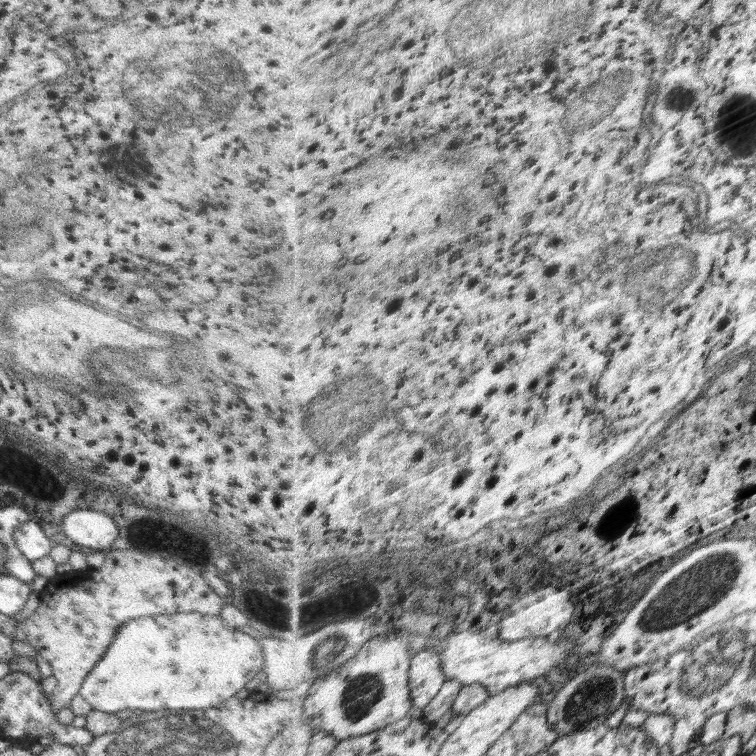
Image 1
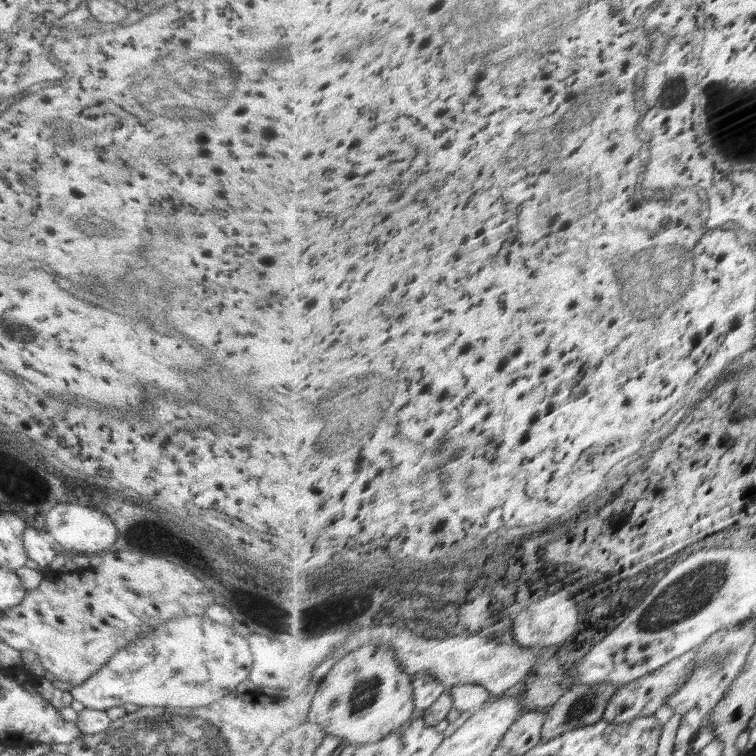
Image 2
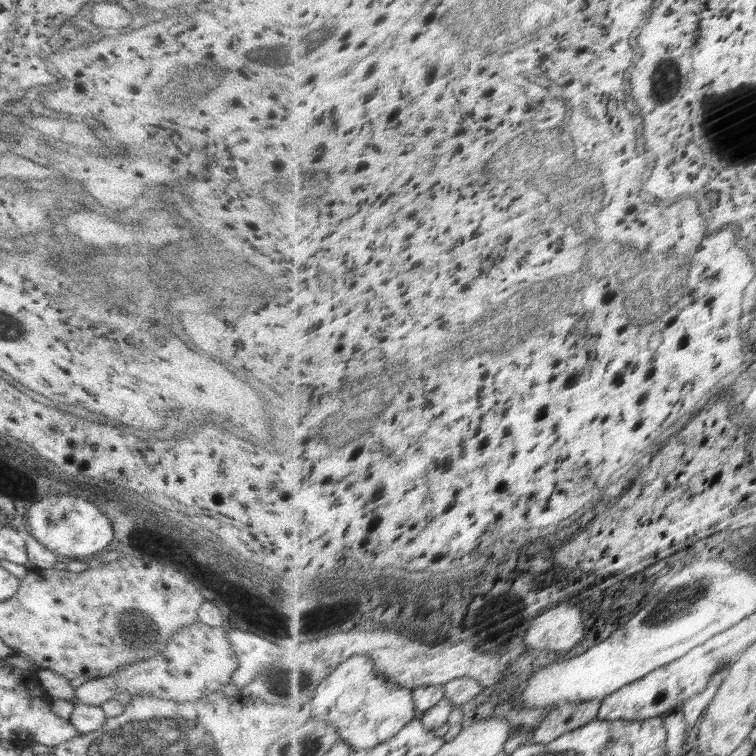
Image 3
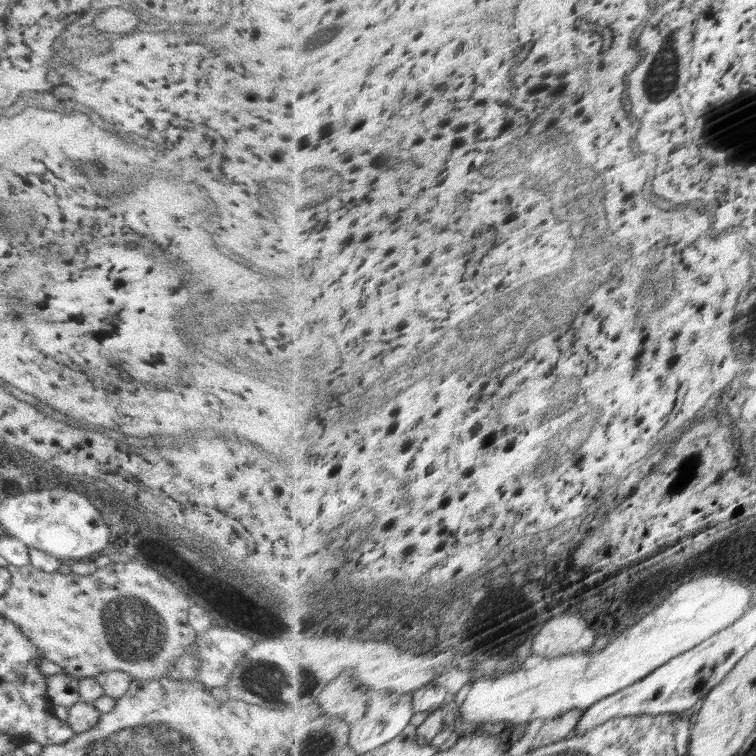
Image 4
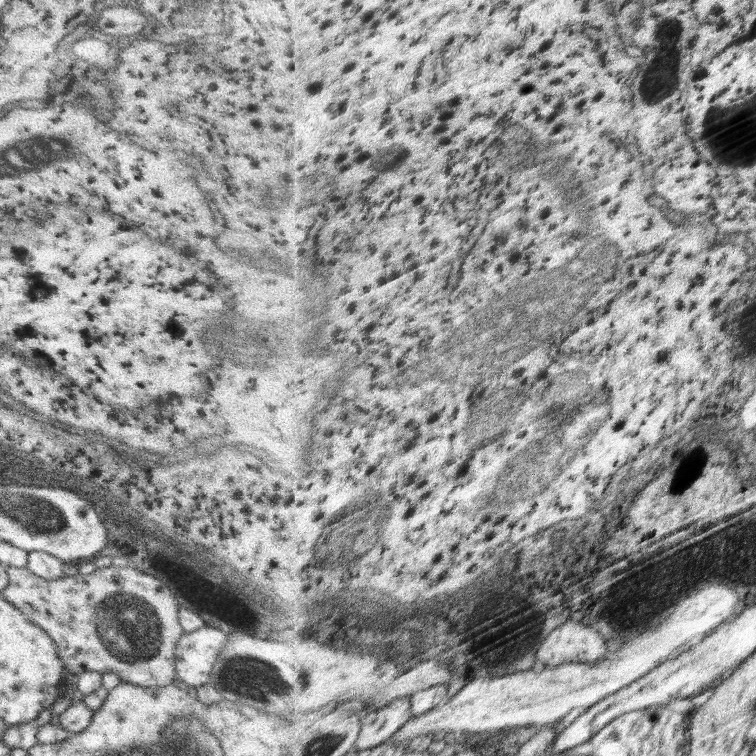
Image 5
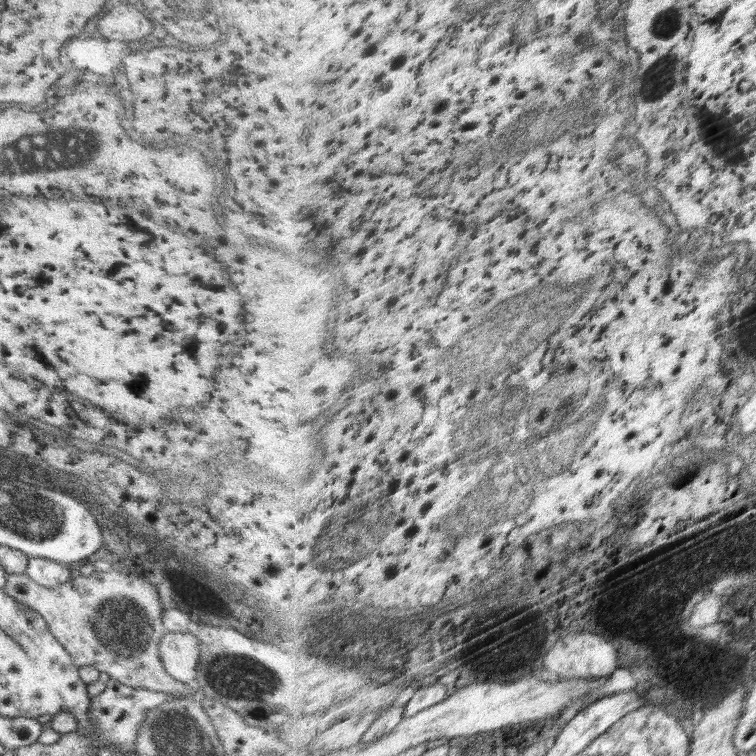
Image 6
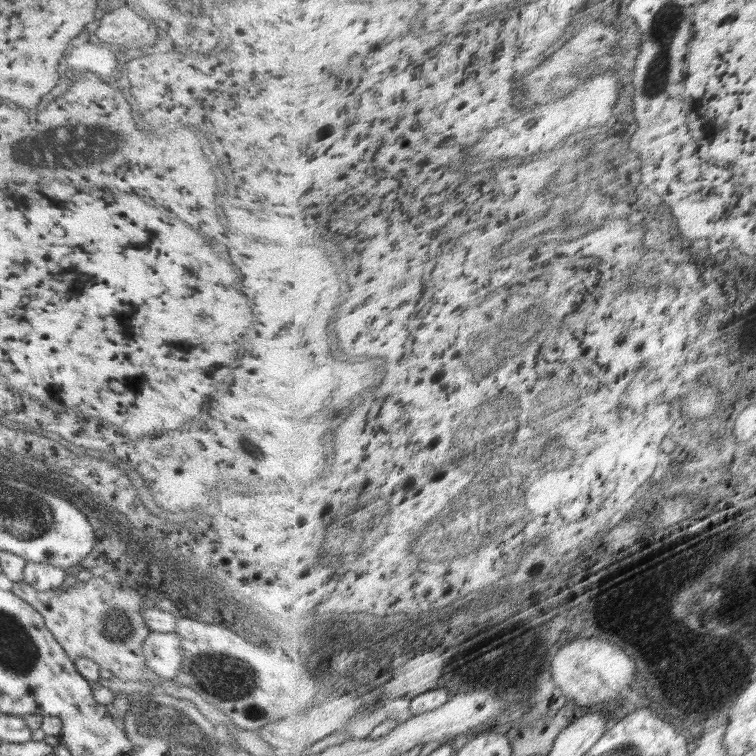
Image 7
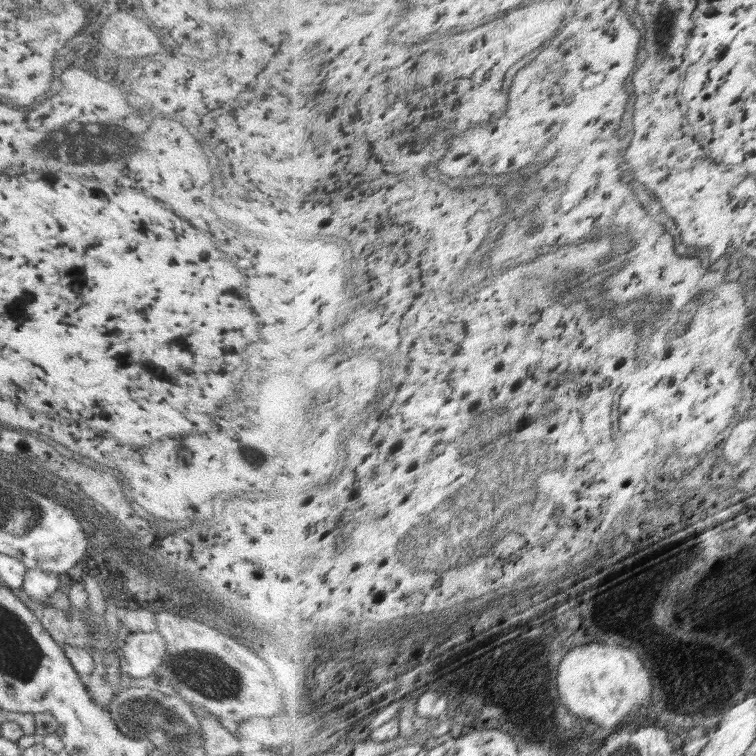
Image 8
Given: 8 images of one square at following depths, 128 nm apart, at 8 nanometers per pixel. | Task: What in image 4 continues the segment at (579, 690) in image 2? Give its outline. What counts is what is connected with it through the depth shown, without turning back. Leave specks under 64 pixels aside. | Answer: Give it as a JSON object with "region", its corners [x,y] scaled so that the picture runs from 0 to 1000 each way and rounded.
{"region":[[[757,939],[738,950],[733,950],[733,952],[722,954],[722,958],[708,974],[704,984],[706,989],[702,988],[702,991],[735,984],[738,980],[751,976],[761,968],[767,952],[772,950],[772,943],[775,943],[775,939]]]}

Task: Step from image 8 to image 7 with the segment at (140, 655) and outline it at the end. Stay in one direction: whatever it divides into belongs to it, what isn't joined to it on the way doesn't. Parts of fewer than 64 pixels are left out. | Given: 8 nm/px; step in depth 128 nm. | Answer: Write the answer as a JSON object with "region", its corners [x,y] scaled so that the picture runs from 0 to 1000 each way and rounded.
{"region":[[[197,836],[188,852],[194,886],[217,901],[234,896],[241,874],[241,860],[234,840],[228,836]]]}

